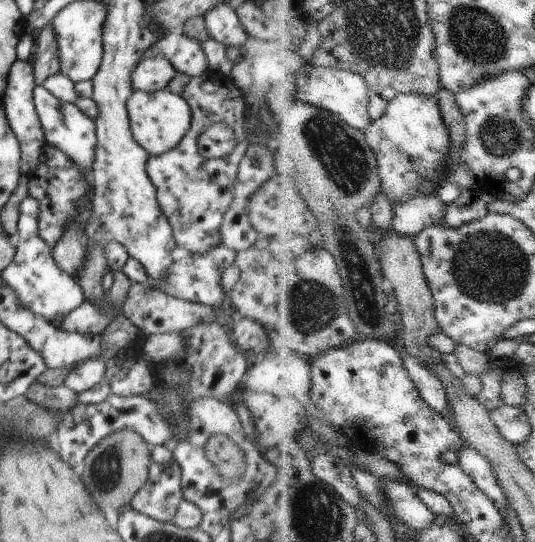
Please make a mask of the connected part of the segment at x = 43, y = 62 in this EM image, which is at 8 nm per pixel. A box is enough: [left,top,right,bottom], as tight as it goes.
[32,24,60,85]

